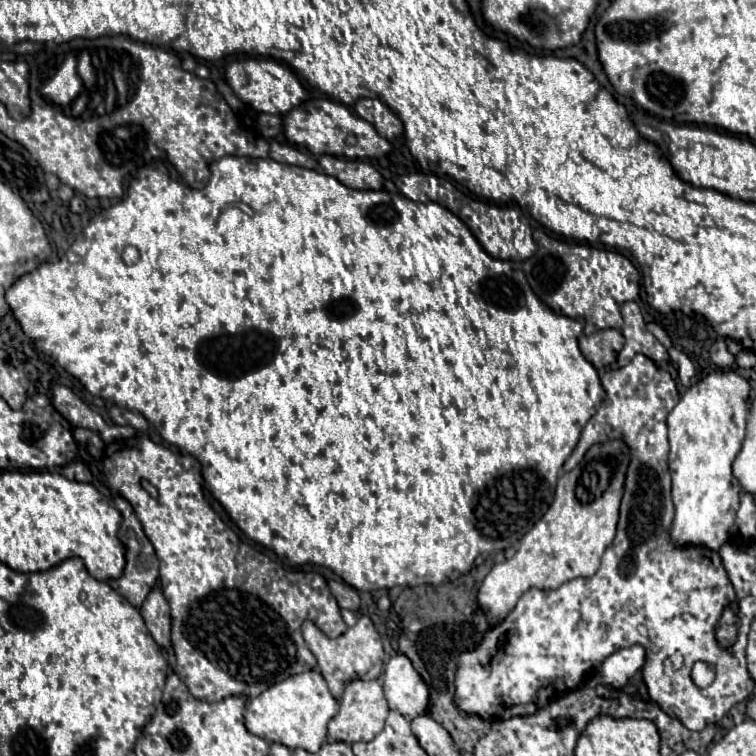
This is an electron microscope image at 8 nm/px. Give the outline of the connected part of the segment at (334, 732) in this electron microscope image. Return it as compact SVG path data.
M350 682L340 698L338 714L328 722L328 736L346 744L370 742L382 728L388 716L388 702L380 682Z

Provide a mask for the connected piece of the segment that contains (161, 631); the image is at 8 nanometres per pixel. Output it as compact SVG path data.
M158 586L150 590L146 600L140 606L140 614L158 644L164 648L170 646L170 606Z

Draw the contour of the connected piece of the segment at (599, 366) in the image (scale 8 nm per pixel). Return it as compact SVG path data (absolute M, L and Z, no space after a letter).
M598 330L590 336L580 336L578 338L578 346L580 352L584 354L584 358L596 368L596 370L604 370L608 368L618 352L624 346L624 336L620 330Z

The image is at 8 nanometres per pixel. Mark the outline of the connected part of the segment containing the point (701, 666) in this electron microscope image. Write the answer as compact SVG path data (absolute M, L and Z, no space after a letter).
M696 662L692 668L692 682L698 688L706 688L712 684L712 680L714 680L714 668L708 666L706 662Z

